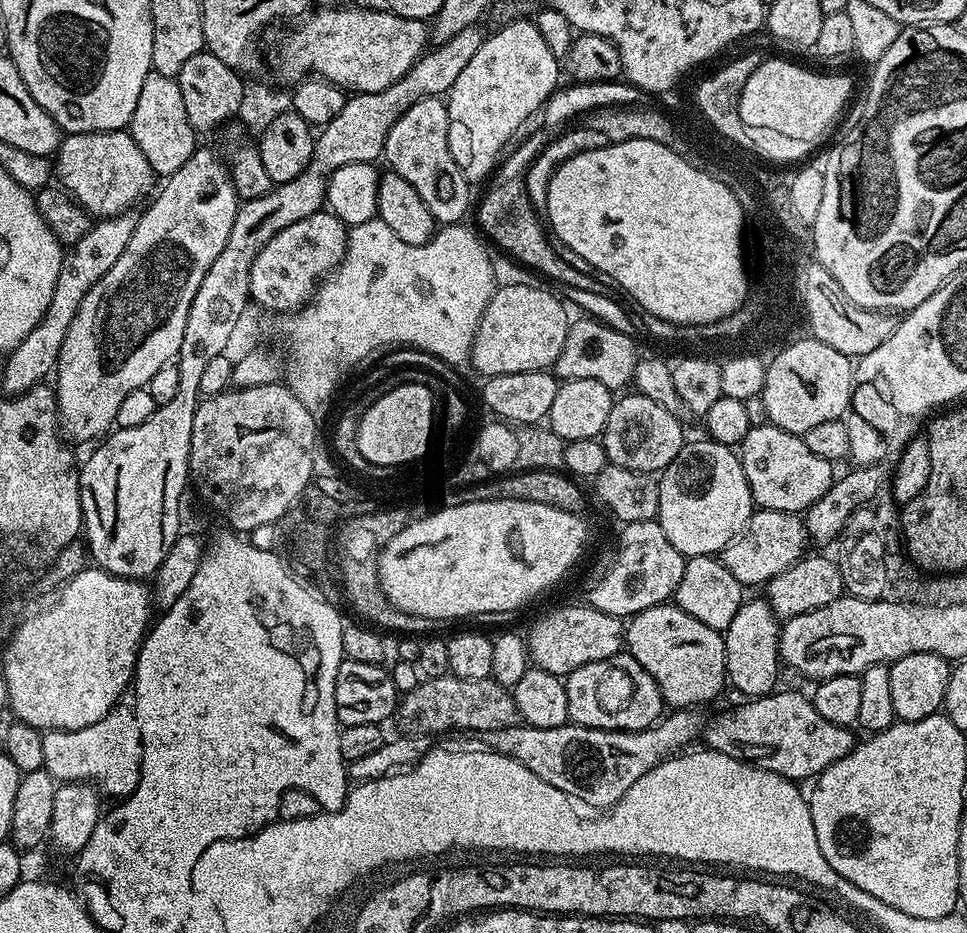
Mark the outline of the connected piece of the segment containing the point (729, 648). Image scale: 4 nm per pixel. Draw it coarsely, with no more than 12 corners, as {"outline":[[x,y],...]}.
{"outline":[[745,599],[724,631],[724,671],[741,697],[777,687],[781,621]]}

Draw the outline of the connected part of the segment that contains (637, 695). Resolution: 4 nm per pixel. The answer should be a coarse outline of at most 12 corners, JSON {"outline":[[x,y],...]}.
{"outline":[[627,654],[564,680],[569,721],[641,732],[666,708]]}

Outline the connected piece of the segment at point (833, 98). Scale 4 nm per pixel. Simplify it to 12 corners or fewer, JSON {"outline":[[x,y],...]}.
{"outline":[[761,59],[744,119],[789,136],[831,131],[844,76]]}

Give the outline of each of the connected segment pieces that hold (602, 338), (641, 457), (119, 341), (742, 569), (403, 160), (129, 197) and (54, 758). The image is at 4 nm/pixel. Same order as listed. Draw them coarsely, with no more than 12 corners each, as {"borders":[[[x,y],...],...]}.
{"borders":[[[600,320],[568,325],[552,370],[613,392],[635,379],[640,353]],[[641,394],[615,401],[602,433],[608,462],[659,474],[685,425]],[[197,147],[90,286],[56,363],[99,441],[179,357],[241,201]],[[761,508],[725,546],[726,570],[767,585],[805,555],[795,512]],[[419,100],[386,134],[383,159],[456,226],[472,200],[450,154],[448,105]],[[125,129],[61,139],[54,174],[91,217],[133,209],[156,175]],[[131,707],[44,732],[45,772],[127,798],[140,781]]]}

